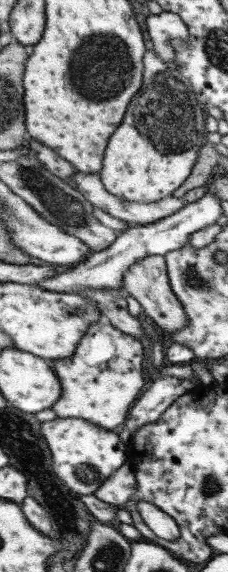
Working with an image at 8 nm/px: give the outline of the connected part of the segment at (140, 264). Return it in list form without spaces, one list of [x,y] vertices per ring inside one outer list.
[[[153,255],[135,262],[124,275],[124,290],[141,305],[143,317],[149,317],[167,333],[177,333],[189,327],[189,315],[172,288],[168,262],[164,255]]]

